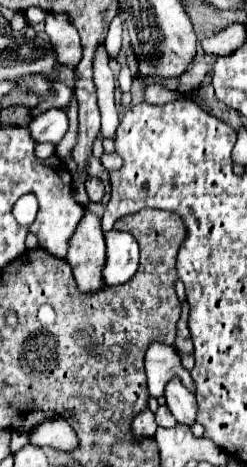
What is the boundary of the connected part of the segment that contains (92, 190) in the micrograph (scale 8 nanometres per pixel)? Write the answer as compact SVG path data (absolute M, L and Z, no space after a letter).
M88 179L86 181L86 191L90 201L102 201L104 197L104 183L100 179Z

